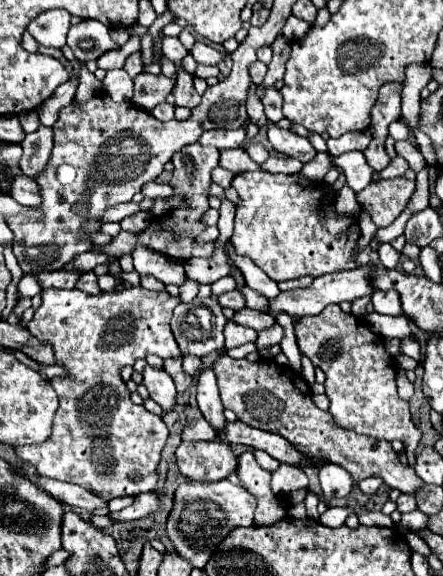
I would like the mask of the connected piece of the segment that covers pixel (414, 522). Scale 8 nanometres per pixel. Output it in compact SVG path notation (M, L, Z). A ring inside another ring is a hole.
M413 510L413 512L409 512L409 514L401 514L401 524L405 526L405 528L409 528L409 530L423 530L423 528L427 528L427 514L423 514L421 510Z

